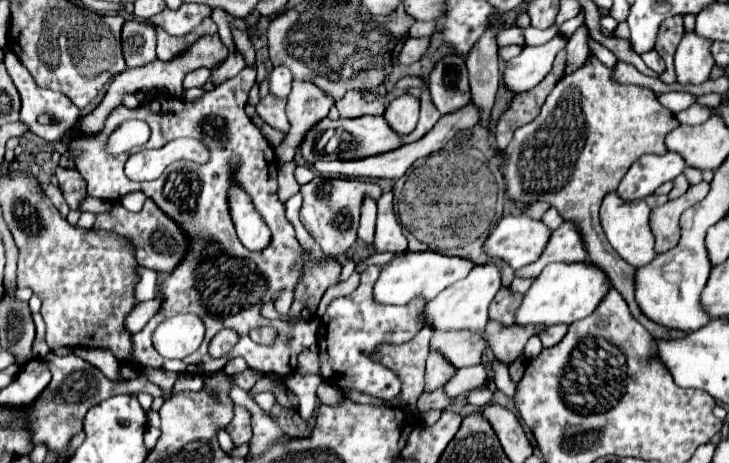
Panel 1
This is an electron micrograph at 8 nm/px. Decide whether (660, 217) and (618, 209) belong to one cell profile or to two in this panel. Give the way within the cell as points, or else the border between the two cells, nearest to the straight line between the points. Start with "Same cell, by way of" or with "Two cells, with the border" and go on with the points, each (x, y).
Two cells, with the border (651, 210), (650, 227), (653, 236), (655, 237), (654, 249), (657, 254)

